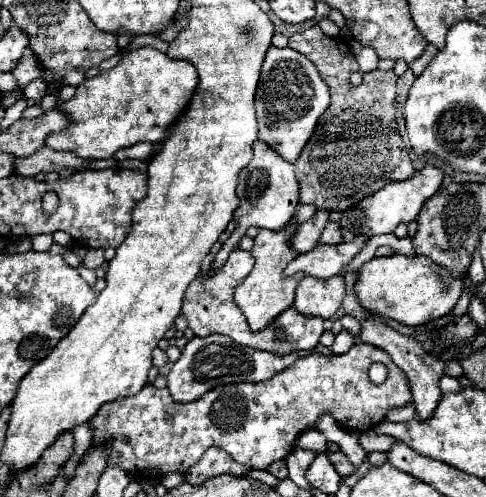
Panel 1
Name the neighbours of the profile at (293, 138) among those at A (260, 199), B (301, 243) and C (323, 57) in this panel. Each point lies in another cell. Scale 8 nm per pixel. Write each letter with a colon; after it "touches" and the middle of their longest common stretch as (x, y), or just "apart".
A: touches (275, 151)
B: apart
C: touches (324, 83)

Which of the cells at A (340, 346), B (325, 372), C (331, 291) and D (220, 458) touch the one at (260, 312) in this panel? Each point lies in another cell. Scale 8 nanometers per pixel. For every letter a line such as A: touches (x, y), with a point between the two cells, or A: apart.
A: apart
B: apart
C: touches (295, 290)
D: apart

